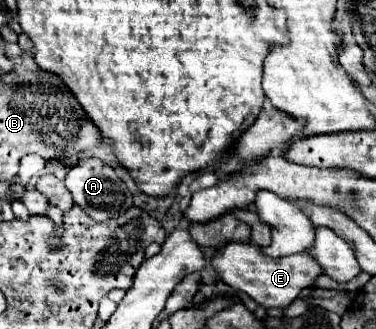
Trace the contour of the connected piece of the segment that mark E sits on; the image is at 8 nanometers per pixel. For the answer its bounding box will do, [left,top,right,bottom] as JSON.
[211,242,323,308]

